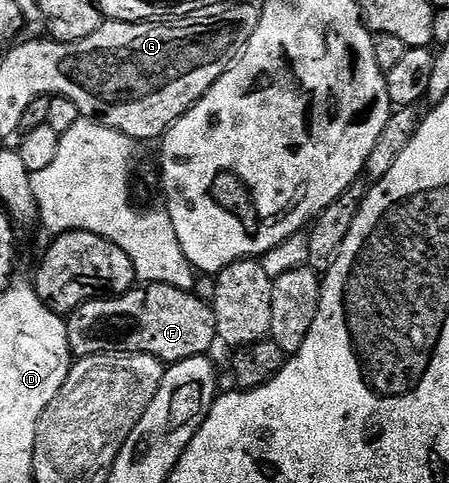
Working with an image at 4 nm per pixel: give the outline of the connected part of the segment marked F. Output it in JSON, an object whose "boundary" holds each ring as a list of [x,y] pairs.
{"boundary":[[[157,282],[127,290],[117,298],[96,298],[93,302],[82,304],[78,310],[73,310],[67,315],[66,321],[73,359],[95,354],[149,354],[165,364],[171,364],[207,355],[208,349],[218,342],[216,317],[205,299],[203,302],[192,290],[179,290]]]}

